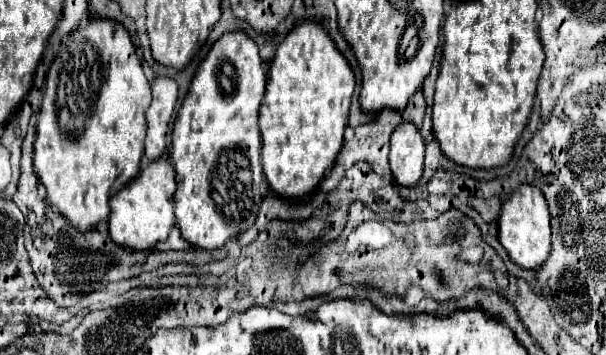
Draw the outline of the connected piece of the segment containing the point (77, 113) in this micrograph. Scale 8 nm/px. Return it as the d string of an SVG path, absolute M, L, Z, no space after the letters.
M95 20L87 28L75 30L63 42L45 82L33 152L33 168L47 190L49 204L57 208L57 212L63 214L65 220L79 232L87 232L107 220L111 212L109 198L117 194L127 180L133 180L139 174L143 140L147 134L145 112L151 104L151 84L143 74L129 34L113 34L113 24L107 24L109 30L103 30L103 24L105 20Z

